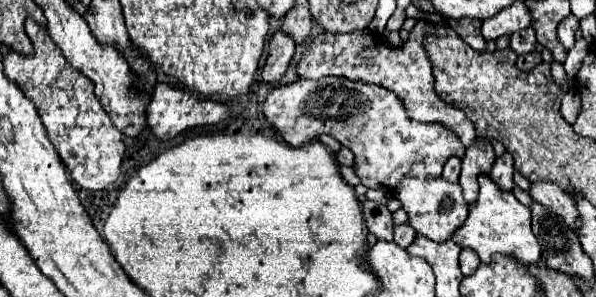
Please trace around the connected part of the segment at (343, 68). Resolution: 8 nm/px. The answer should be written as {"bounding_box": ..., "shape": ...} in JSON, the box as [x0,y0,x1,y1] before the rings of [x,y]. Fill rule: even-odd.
{"bounding_box":[298,19,476,141],"shape":[[[420,19],[416,27],[410,31],[408,41],[404,41],[400,47],[392,49],[384,41],[374,43],[374,33],[366,35],[364,31],[354,31],[354,33],[344,33],[344,35],[332,35],[332,33],[320,33],[312,49],[302,57],[298,65],[298,75],[302,79],[318,79],[326,75],[336,75],[336,77],[348,77],[348,79],[360,79],[364,83],[378,83],[382,87],[392,89],[394,93],[400,95],[404,101],[408,115],[416,121],[440,121],[456,135],[460,135],[460,141],[474,141],[476,131],[472,121],[466,117],[466,113],[458,107],[452,107],[444,103],[436,93],[434,93],[434,77],[432,77],[432,63],[428,61],[428,55],[424,51],[424,37],[432,35],[436,31],[436,25],[432,21]]]}

